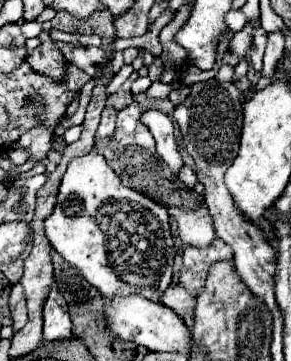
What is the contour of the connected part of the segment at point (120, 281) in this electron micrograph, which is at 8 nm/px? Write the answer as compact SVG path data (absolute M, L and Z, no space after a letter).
M90 152L82 158L74 158L62 178L58 202L54 212L44 222L46 236L52 244L52 248L72 266L76 266L82 276L100 290L102 296L130 296L130 294L142 294L144 298L152 302L160 302L162 294L172 284L174 276L174 236L170 232L170 218L168 210L150 200L148 196L126 188L116 172L108 166L104 156Z

